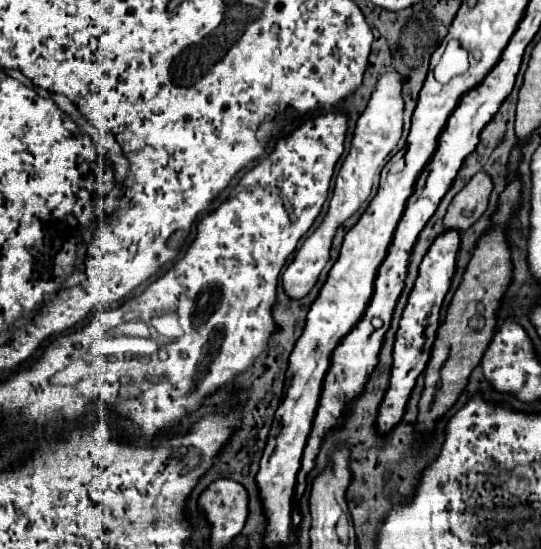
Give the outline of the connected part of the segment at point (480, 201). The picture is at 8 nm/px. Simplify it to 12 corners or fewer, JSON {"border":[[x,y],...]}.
{"border":[[483,170],[453,198],[445,228],[467,230],[485,212],[491,176]]}

